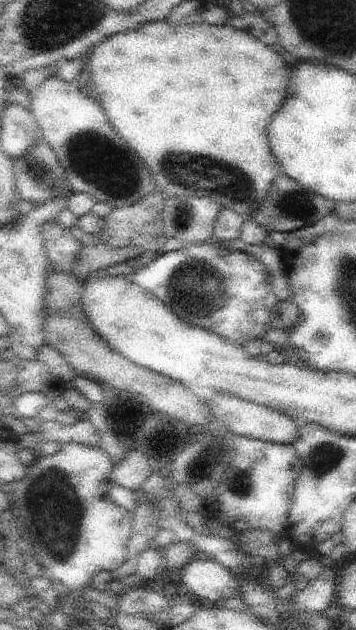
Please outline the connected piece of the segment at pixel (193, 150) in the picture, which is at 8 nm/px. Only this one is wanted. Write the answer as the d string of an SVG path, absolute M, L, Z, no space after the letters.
M167 20L163 22L147 22L145 26L125 32L125 34L115 34L113 38L109 38L107 42L101 42L99 46L95 46L85 64L91 70L89 76L89 92L99 96L99 104L105 112L105 116L109 118L111 126L115 128L115 132L127 142L127 146L131 150L135 150L135 154L145 162L145 166L151 172L151 178L157 186L157 190L169 198L169 196L187 196L187 198L209 198L219 202L223 208L235 210L239 216L243 216L245 220L251 220L257 206L261 202L265 202L271 184L275 182L275 178L279 174L285 174L281 164L277 162L275 156L271 156L269 152L269 142L267 142L267 126L271 116L281 108L281 104L285 102L285 92L287 92L287 84L291 82L291 68L289 64L285 64L285 60L281 58L281 52L277 48L267 46L265 42L261 42L259 38L255 38L253 34L245 32L245 30L235 30L233 26L211 26L211 24L193 24L193 26L171 26Z

